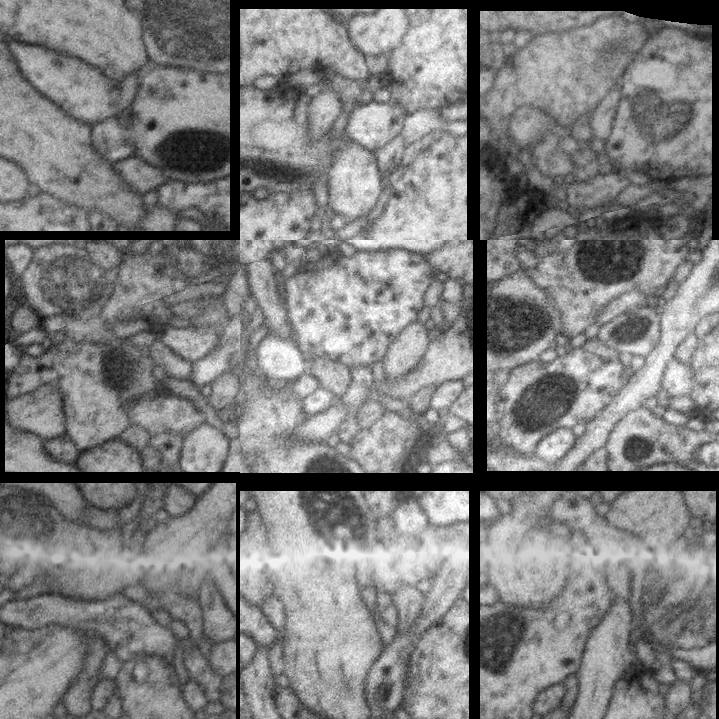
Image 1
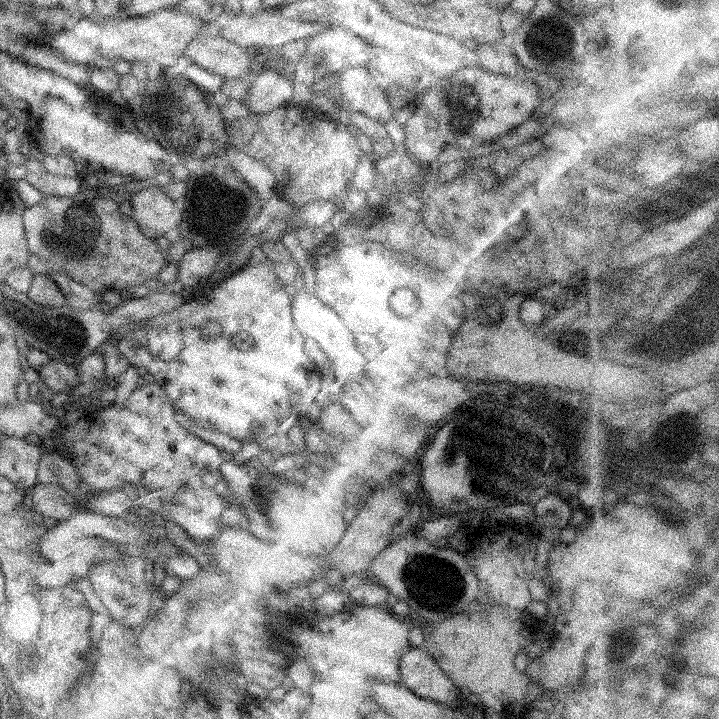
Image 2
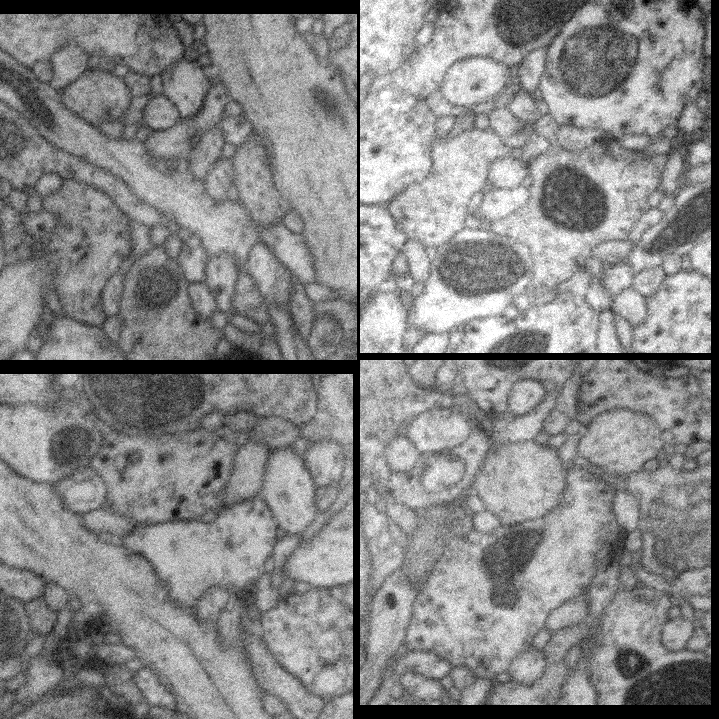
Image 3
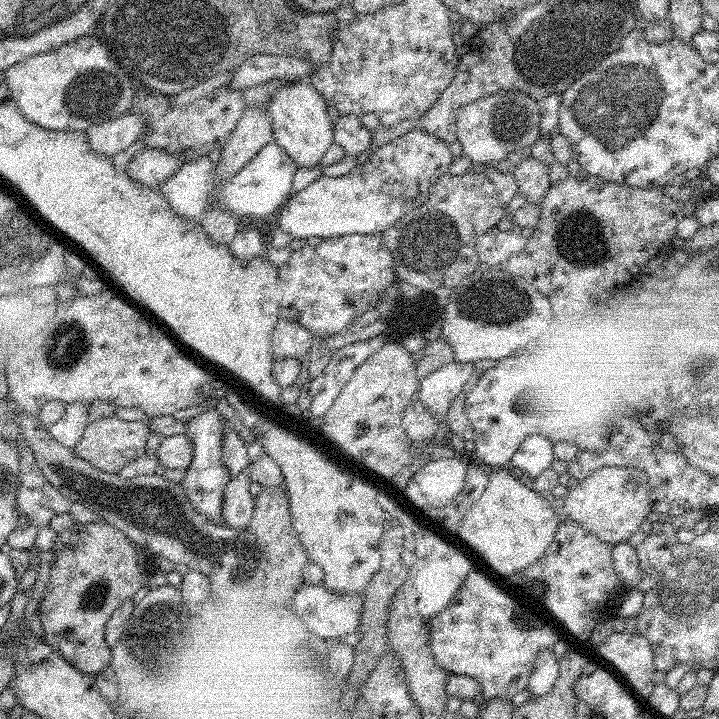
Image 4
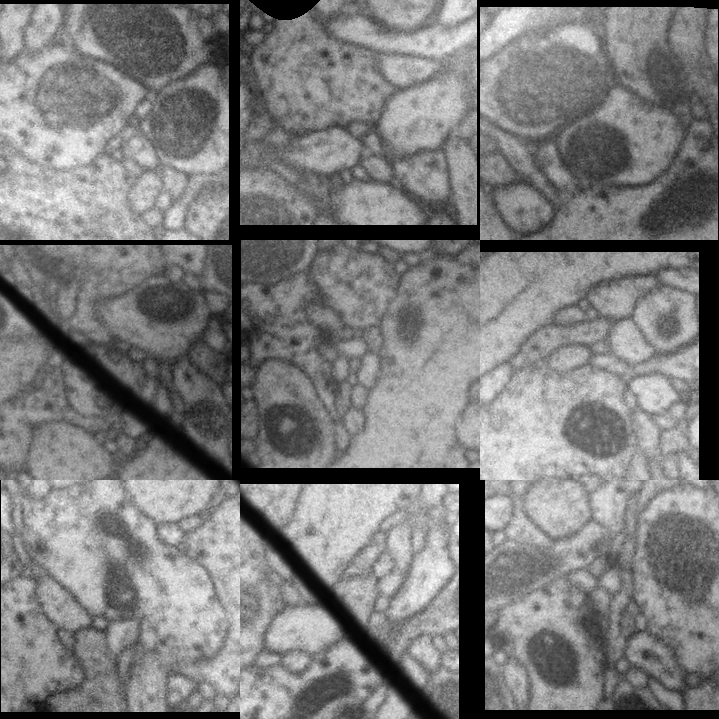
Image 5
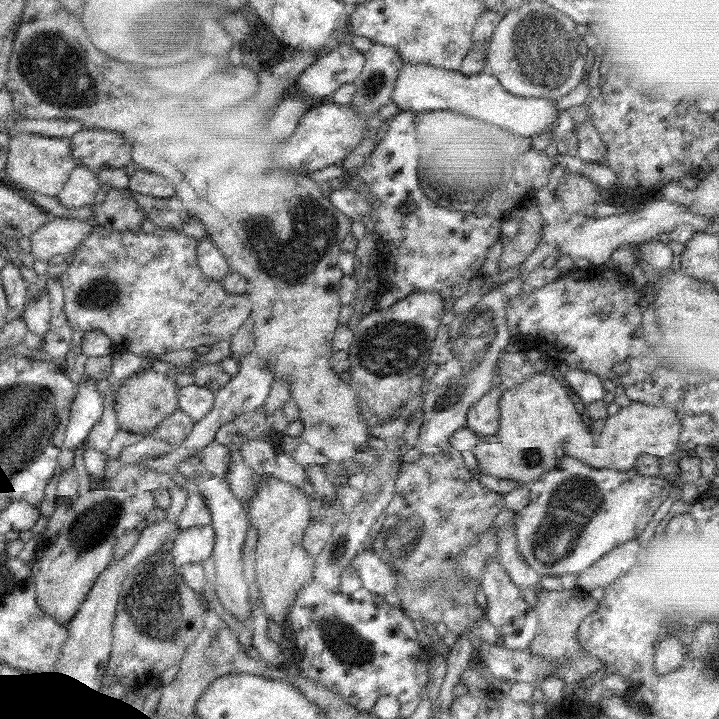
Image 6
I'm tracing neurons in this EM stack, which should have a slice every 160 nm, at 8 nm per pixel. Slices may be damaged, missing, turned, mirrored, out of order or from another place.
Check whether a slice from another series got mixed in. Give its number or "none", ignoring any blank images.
2

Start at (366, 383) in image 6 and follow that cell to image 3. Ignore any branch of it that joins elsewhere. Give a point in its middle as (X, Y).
(375, 396)

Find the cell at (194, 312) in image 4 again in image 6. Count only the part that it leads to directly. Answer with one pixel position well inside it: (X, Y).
(279, 229)

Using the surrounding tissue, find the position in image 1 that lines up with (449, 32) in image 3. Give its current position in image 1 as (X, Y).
(511, 88)

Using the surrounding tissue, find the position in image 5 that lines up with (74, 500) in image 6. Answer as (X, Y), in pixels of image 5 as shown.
(575, 620)

